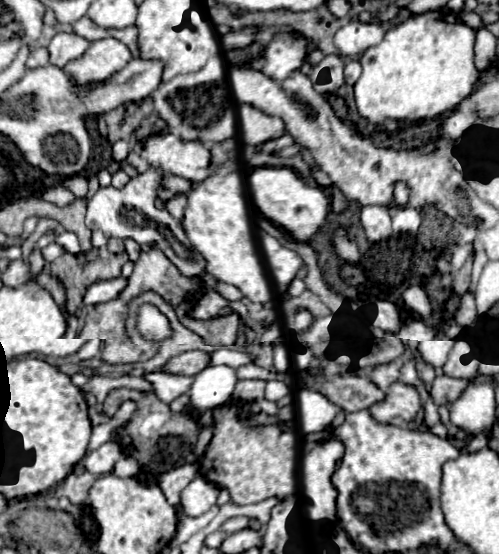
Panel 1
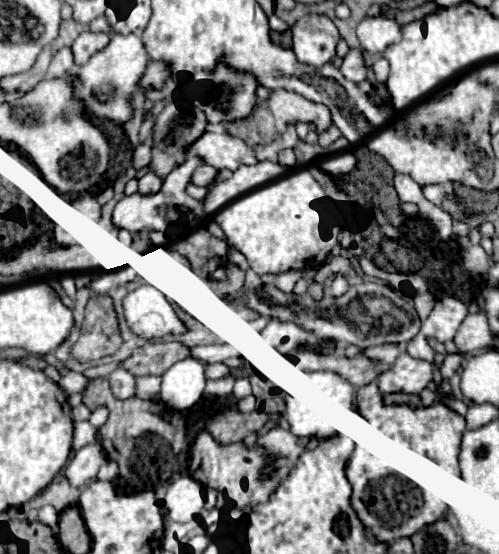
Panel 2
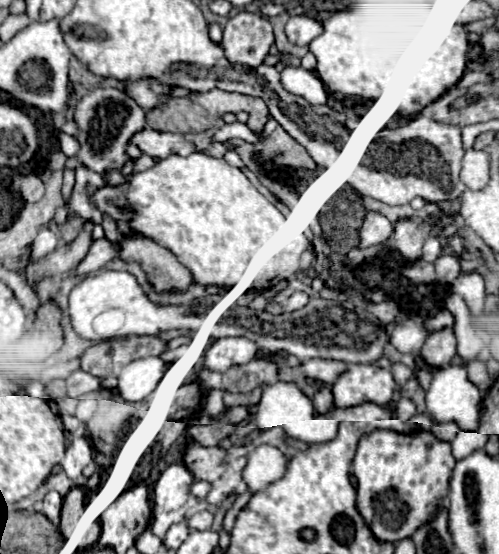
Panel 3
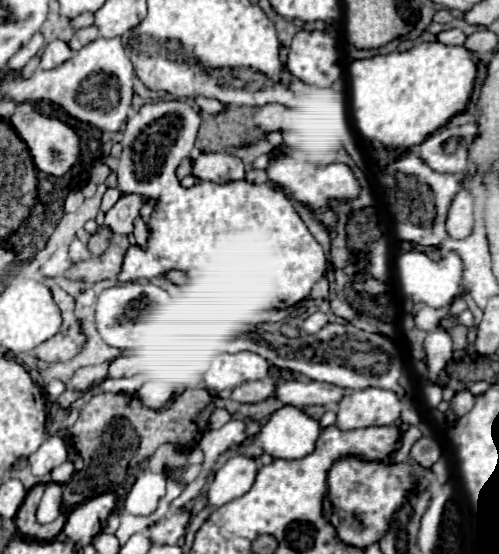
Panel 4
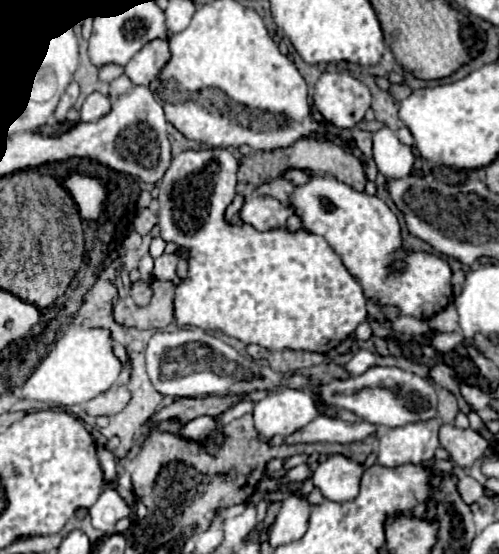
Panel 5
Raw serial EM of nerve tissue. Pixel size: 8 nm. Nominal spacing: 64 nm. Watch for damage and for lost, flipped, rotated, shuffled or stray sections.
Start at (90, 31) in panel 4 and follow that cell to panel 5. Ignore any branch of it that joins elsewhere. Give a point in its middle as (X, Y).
(120, 86)

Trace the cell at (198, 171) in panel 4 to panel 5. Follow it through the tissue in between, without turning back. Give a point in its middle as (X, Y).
(266, 214)

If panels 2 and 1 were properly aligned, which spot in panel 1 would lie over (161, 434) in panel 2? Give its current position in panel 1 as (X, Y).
(181, 435)

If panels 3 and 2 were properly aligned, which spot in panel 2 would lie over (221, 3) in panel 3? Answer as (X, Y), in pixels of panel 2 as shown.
(286, 0)

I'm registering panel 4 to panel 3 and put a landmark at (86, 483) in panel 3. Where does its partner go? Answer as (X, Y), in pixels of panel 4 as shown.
(56, 483)

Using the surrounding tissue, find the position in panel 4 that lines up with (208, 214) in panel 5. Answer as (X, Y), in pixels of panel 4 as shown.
(166, 168)

